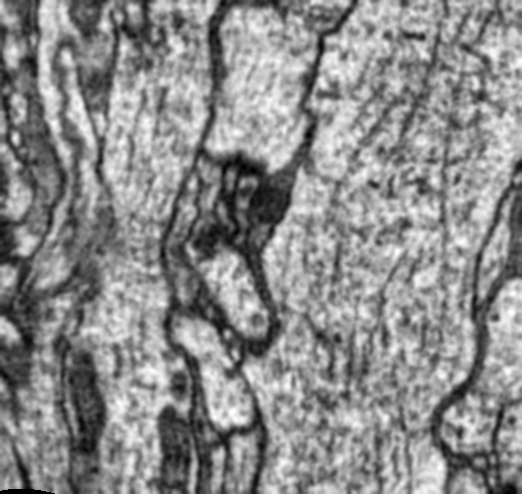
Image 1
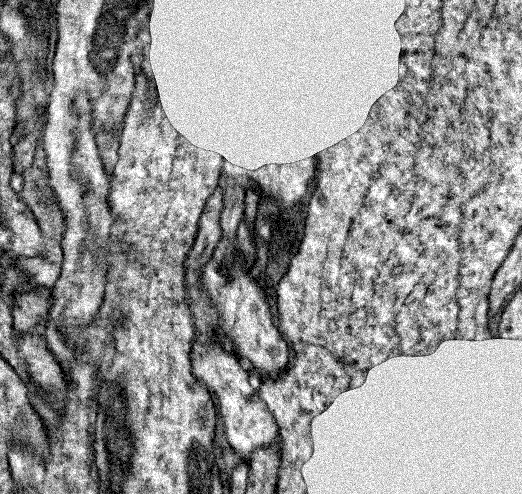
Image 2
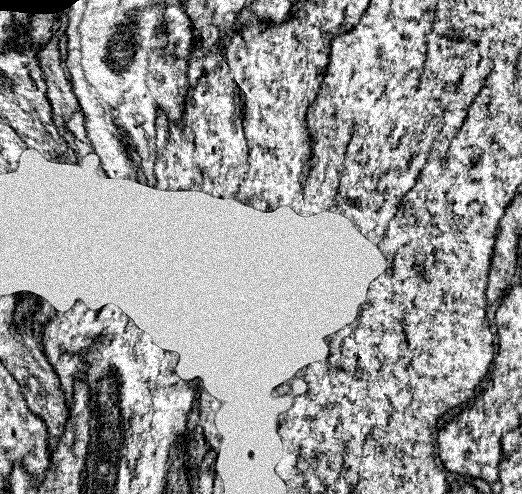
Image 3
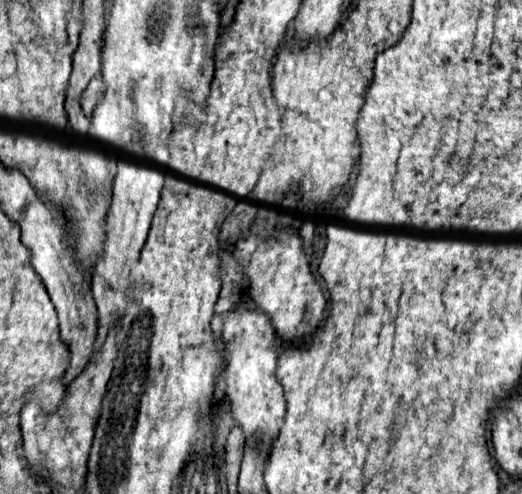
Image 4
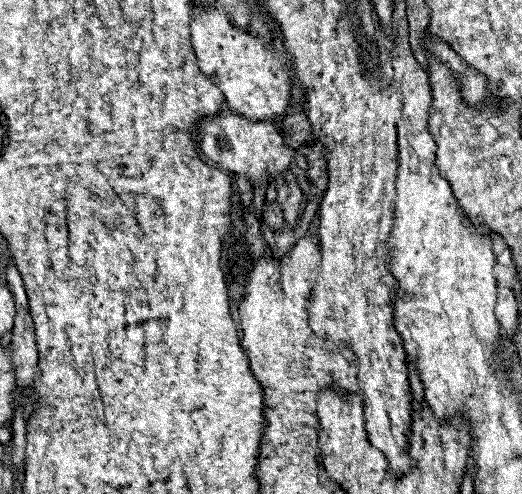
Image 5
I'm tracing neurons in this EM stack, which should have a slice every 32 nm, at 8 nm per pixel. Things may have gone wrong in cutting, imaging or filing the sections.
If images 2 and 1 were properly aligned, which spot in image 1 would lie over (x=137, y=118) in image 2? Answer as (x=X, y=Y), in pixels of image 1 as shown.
(x=121, y=80)

